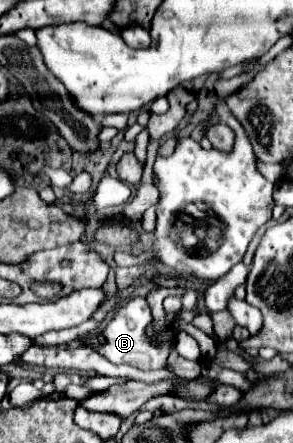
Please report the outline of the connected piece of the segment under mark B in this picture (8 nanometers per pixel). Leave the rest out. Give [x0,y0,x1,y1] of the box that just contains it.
[93,296,171,370]

